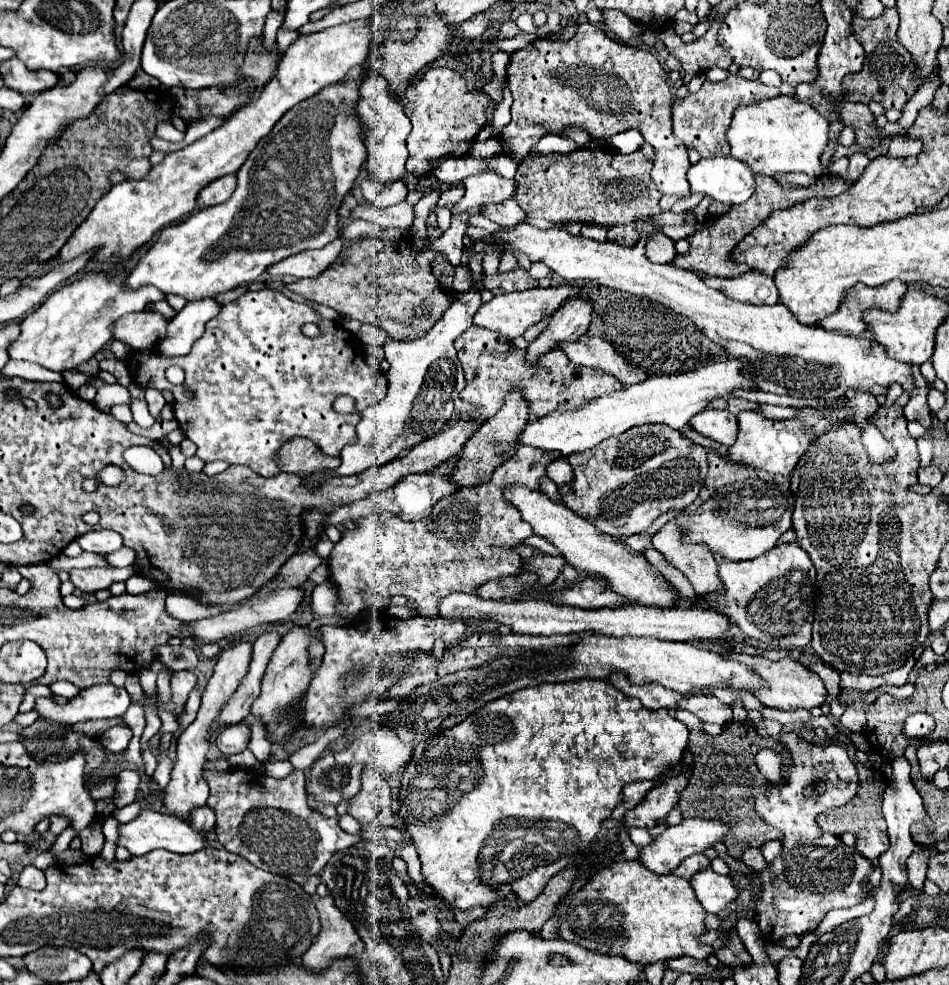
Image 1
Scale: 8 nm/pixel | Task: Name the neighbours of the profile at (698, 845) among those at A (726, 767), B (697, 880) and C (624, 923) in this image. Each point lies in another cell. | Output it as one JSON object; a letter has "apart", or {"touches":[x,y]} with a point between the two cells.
{"A":{"touches":[715,819]},"B":"apart","C":{"touches":[652,870]}}

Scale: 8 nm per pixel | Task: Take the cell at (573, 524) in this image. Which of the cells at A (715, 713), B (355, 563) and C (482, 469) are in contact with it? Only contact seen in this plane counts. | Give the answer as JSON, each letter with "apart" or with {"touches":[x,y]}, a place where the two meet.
{"A":"apart","B":{"touches":[516,505]},"C":"apart"}

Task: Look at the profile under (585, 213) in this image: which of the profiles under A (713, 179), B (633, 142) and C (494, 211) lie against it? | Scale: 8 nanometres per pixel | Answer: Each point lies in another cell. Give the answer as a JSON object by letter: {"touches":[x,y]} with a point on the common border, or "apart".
{"A":"apart","B":{"touches":[625,154]},"C":{"touches":[520,206]}}

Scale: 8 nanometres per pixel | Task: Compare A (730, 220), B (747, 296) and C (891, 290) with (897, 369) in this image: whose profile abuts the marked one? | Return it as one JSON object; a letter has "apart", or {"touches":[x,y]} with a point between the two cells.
{"A":{"touches":[685,269]},"B":{"touches":[732,297]},"C":{"touches":[824,328]}}

